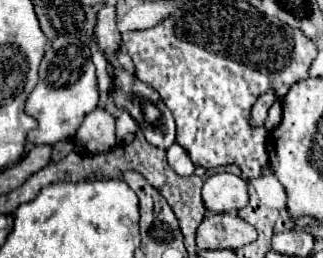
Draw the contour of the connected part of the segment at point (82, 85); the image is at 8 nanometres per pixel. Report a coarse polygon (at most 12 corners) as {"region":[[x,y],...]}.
{"region":[[89,44],[47,48],[25,112],[33,144],[75,136],[97,108]]}

